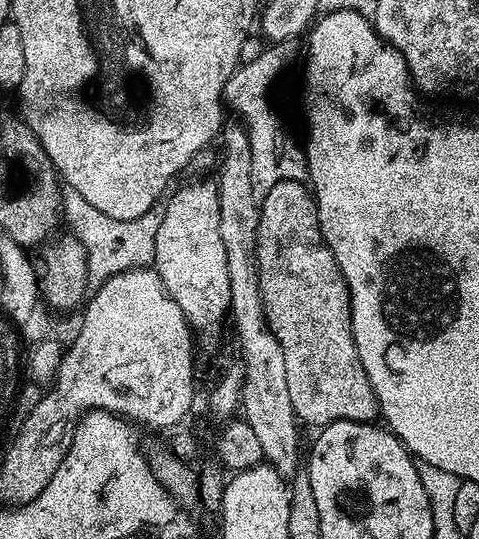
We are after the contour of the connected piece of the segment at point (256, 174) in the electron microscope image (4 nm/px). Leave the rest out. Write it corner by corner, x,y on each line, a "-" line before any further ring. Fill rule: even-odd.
285,40
282,41
280,43
273,43
270,44
268,47
270,49
265,49
262,51
261,54
258,55
258,57
253,57
248,60
246,60
244,62
244,64
242,64
240,66
240,68
238,68
237,72
233,74
233,78
231,78
228,83
226,83
225,85
225,92
223,94
224,100
227,102
228,105
228,100
229,100
229,105
231,108
234,109
235,112
238,113
240,118
240,120
243,122
244,126
245,126
245,130
247,130
247,132
249,133
249,142
251,143
251,191
253,191
255,193
255,195
257,196
257,198
263,198
267,195
267,191
271,191
271,187
275,187
275,183
279,183
280,181
299,181
299,182
304,182
306,180
306,178
308,178
309,175
309,164
307,162
305,162
305,151
304,148
302,148
302,146
300,144
297,145
295,142
293,141
285,141
288,139
289,137
289,133
287,130
285,130
285,125
283,122
280,121
279,118
277,118
277,113
275,110
273,110
273,105
271,102
269,102
269,92
272,91
273,89
273,84
276,83
277,81
277,76
280,75
281,72
284,71
285,68
288,67
289,64
292,63
293,61
293,56
296,55
298,56
299,53
299,49
297,46
297,49
295,46
293,46
294,42
292,40

